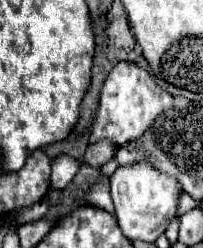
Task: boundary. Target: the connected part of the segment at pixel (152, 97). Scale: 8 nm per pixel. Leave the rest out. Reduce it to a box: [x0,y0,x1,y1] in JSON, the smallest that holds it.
[89,61,173,147]

